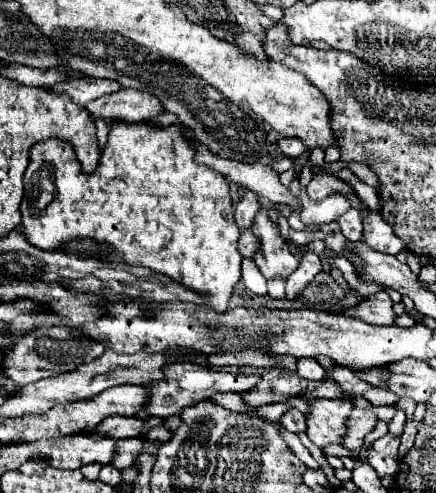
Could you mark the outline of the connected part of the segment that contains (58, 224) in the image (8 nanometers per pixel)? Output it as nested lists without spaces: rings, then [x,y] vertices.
[[[114,122],[110,126],[110,138],[108,138],[104,154],[100,158],[100,166],[90,176],[86,176],[80,170],[80,162],[78,162],[78,158],[74,154],[74,148],[68,142],[56,140],[56,138],[38,142],[30,152],[30,164],[28,164],[28,170],[24,174],[24,200],[20,204],[20,212],[22,212],[22,234],[36,248],[46,250],[46,252],[66,252],[68,244],[74,242],[74,240],[80,240],[80,238],[94,240],[100,246],[100,250],[98,250],[100,260],[112,262],[112,264],[118,262],[118,264],[128,264],[128,266],[144,266],[144,268],[150,268],[156,274],[164,274],[164,276],[172,278],[174,282],[186,286],[188,290],[200,294],[204,298],[204,304],[208,308],[212,308],[214,312],[226,312],[228,310],[228,300],[230,300],[230,296],[234,292],[234,286],[240,280],[242,256],[236,250],[240,228],[234,222],[234,208],[232,208],[232,200],[230,200],[228,180],[222,178],[222,174],[214,172],[212,168],[206,168],[206,166],[194,162],[194,148],[190,146],[190,140],[186,140],[182,136],[180,128],[160,128],[160,130],[156,130],[156,128],[150,128],[146,124]]]

